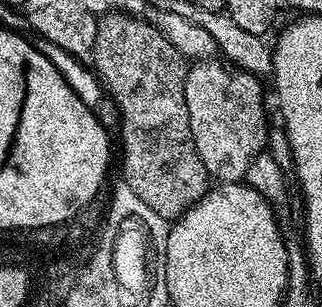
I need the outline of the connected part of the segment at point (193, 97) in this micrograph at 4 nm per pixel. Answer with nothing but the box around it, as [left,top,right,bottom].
[186,61,269,183]

